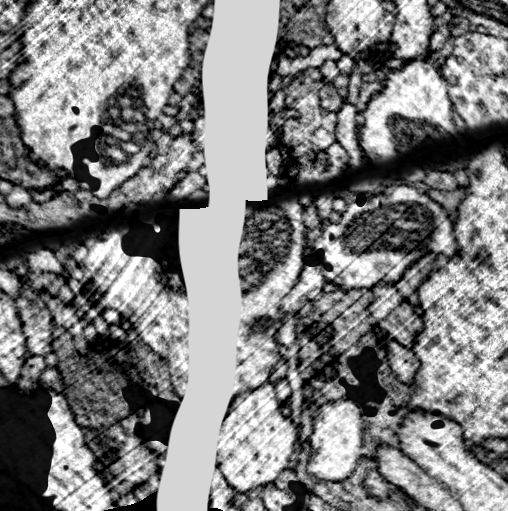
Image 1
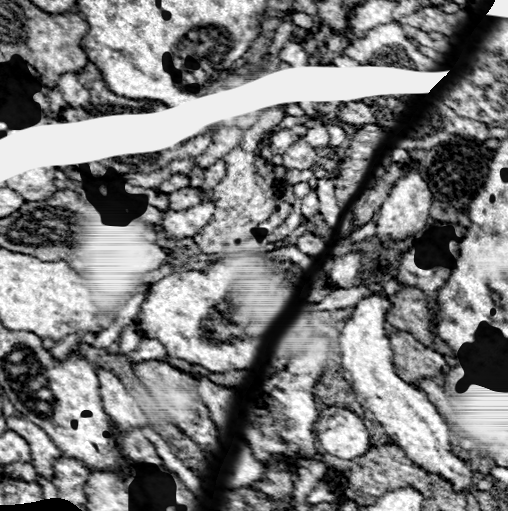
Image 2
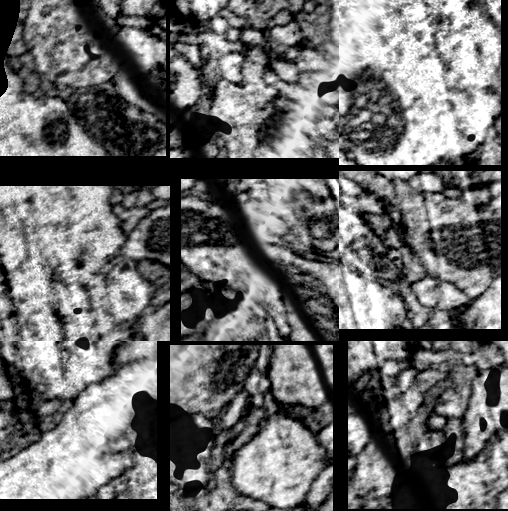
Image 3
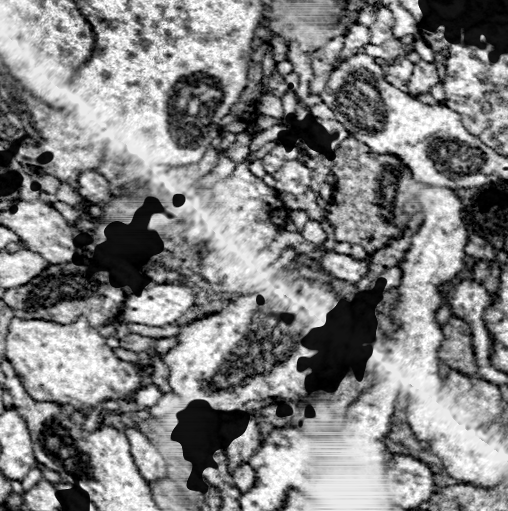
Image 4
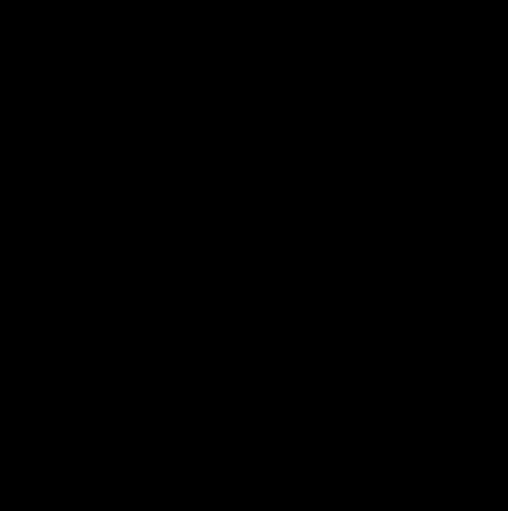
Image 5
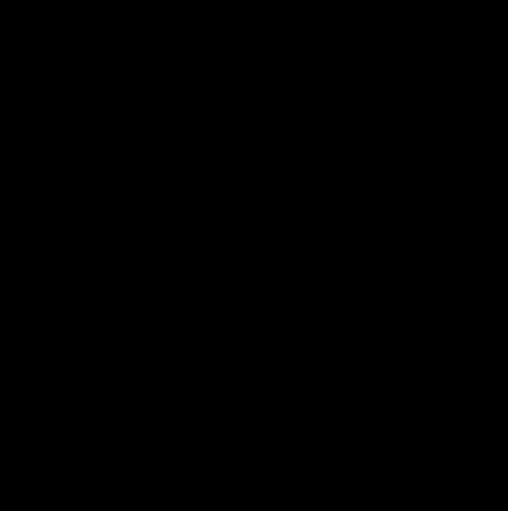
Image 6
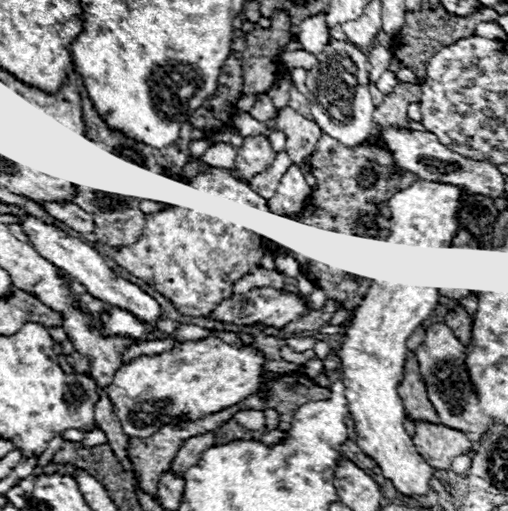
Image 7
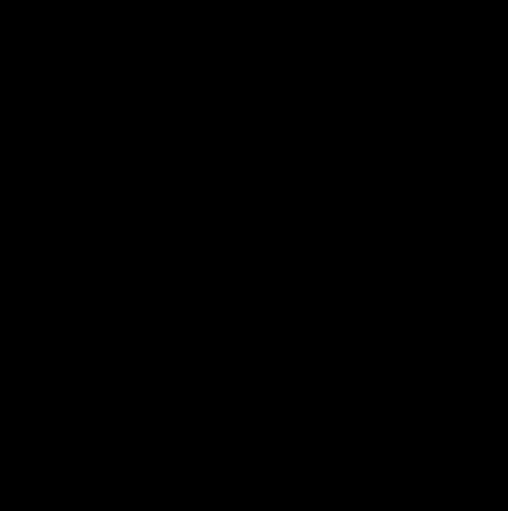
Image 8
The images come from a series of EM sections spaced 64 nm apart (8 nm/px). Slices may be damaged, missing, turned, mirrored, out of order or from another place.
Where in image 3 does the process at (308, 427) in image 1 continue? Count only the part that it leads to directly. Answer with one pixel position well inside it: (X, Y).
(233, 410)

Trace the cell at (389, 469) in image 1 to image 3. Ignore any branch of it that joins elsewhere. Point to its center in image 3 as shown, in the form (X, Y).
(96, 471)

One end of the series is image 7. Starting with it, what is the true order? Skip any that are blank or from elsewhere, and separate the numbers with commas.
7, 4, 2, 3, 1

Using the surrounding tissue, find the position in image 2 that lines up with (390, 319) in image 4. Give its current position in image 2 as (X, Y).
(349, 281)

